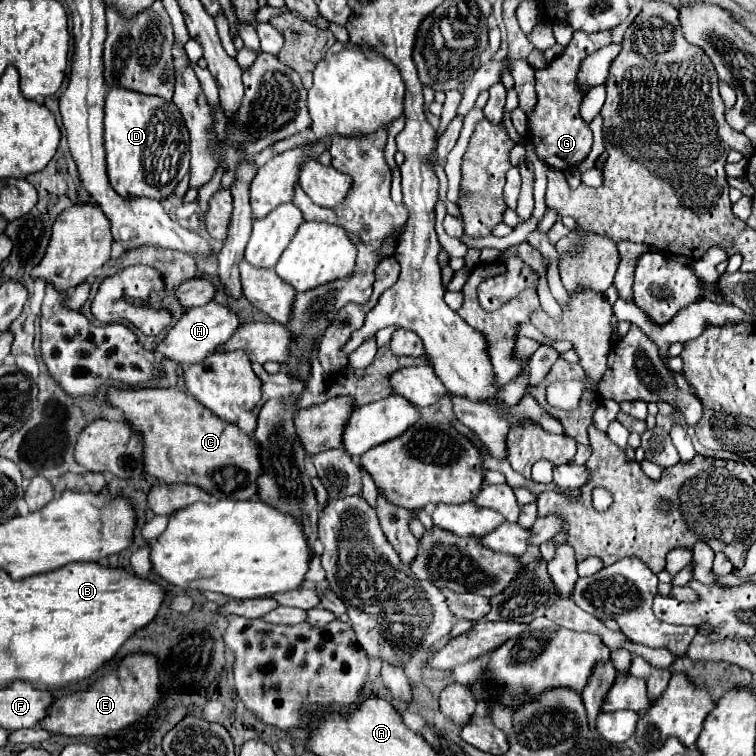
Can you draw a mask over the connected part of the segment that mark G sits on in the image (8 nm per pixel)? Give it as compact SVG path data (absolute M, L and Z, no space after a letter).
M574 31L570 43L566 45L564 53L558 55L546 69L536 71L536 105L528 113L528 143L534 145L536 155L540 161L544 161L548 167L554 167L558 171L568 171L582 163L590 149L592 149L592 131L584 123L584 119L578 113L582 95L576 85L576 75L580 69L580 63L600 47L606 47L610 43L610 31L598 31L598 33L584 33Z

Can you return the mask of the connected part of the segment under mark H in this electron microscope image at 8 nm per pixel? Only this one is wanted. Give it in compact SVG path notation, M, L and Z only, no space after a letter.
M210 301L202 307L188 309L180 317L180 321L168 331L164 341L158 343L154 353L158 353L164 359L172 359L180 365L194 365L194 363L200 363L204 357L208 357L210 353L214 353L216 345L222 345L224 341L228 341L228 337L232 337L232 333L236 329L238 329L238 315L232 313L224 305L218 305L218 303Z

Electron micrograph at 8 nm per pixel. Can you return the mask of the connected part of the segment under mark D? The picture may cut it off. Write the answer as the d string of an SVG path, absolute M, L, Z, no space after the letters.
M110 89L104 105L104 149L106 149L106 169L108 179L114 191L124 197L150 197L156 201L164 201L174 195L176 185L190 169L190 139L184 119L176 105L170 105L162 97L140 97L140 93L128 93L128 89Z

